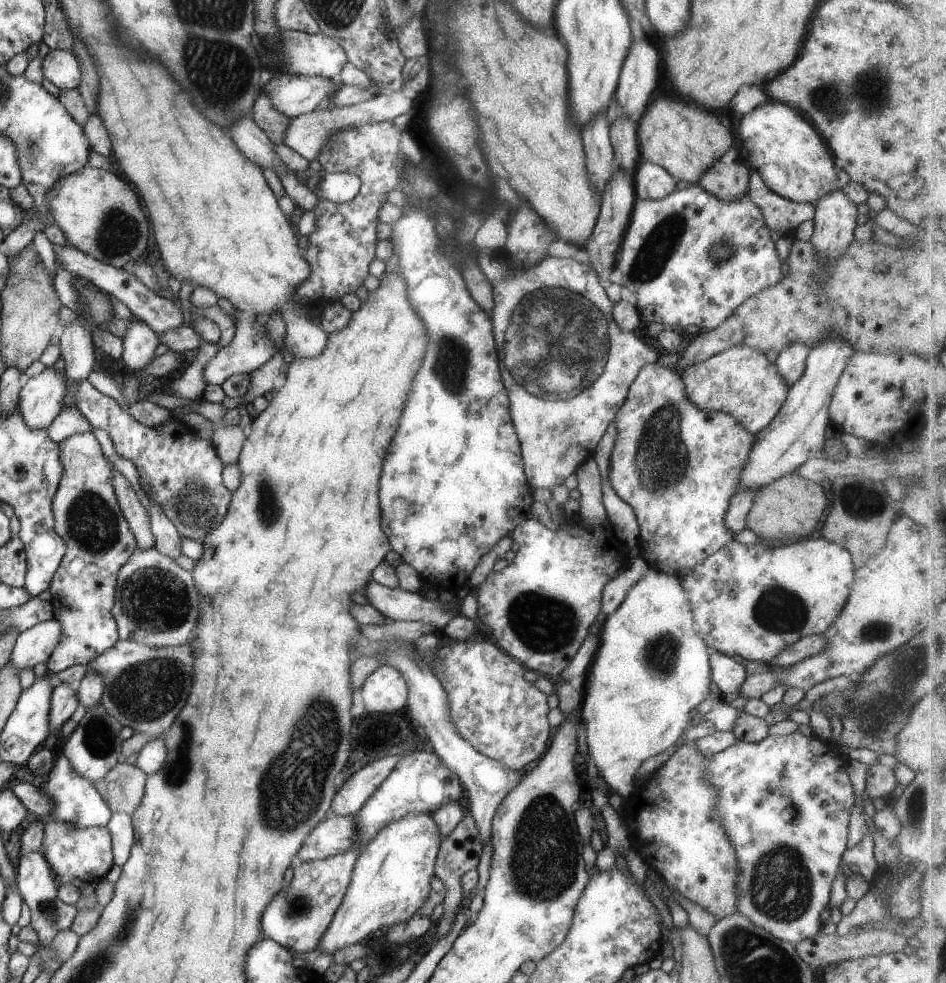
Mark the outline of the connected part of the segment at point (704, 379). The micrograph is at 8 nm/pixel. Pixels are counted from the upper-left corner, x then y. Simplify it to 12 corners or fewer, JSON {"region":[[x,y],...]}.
{"region":[[736,344],[681,369],[687,398],[750,435],[788,384],[763,351]]}

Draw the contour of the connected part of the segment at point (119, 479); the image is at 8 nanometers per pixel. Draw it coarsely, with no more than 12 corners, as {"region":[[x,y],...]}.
{"region":[[113,467],[111,480],[136,548],[153,547],[148,514],[127,479]]}

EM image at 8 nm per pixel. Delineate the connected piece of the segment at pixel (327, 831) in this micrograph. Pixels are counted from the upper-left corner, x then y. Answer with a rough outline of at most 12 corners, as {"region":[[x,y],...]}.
{"region":[[353,815],[323,818],[305,836],[300,864],[351,849]]}

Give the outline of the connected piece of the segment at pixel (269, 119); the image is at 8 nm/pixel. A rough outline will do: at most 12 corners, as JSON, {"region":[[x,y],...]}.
{"region":[[263,91],[249,113],[273,144],[282,143],[291,118],[277,112]]}

